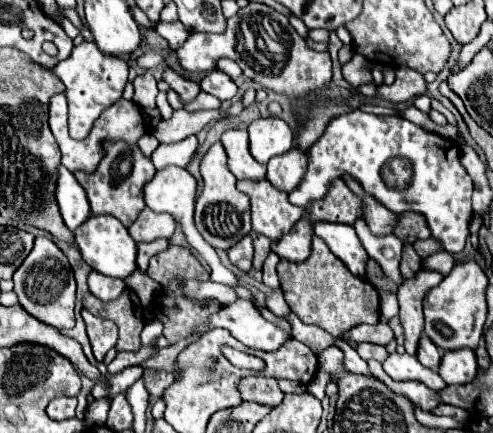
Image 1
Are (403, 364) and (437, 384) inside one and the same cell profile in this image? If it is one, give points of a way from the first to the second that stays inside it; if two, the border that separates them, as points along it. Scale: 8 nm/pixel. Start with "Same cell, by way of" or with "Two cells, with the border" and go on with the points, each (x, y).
Same cell, by way of (436, 381)

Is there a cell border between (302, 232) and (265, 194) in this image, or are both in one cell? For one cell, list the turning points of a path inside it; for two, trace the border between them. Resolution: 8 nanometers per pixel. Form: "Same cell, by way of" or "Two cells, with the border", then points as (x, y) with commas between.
Two cells, with the border (273, 242), (289, 233), (294, 223), (304, 216)

